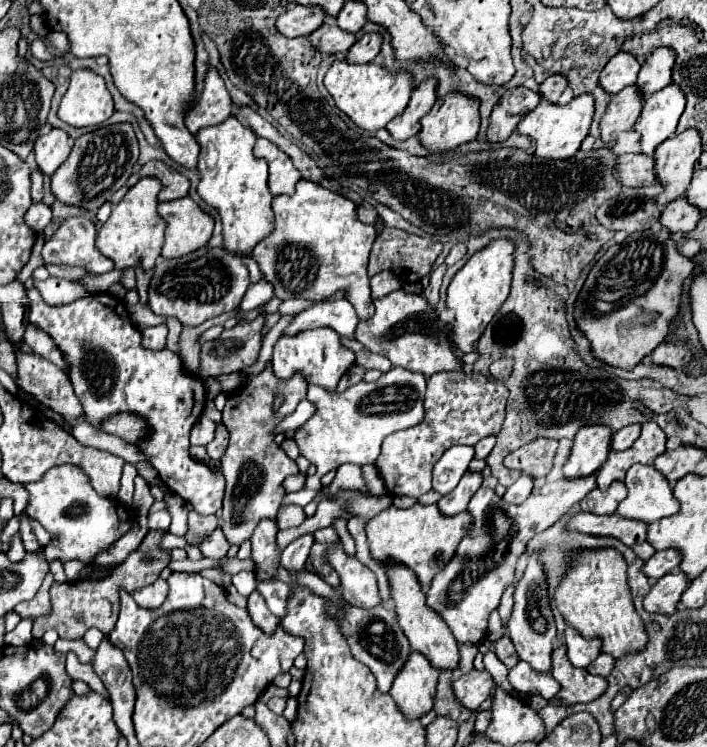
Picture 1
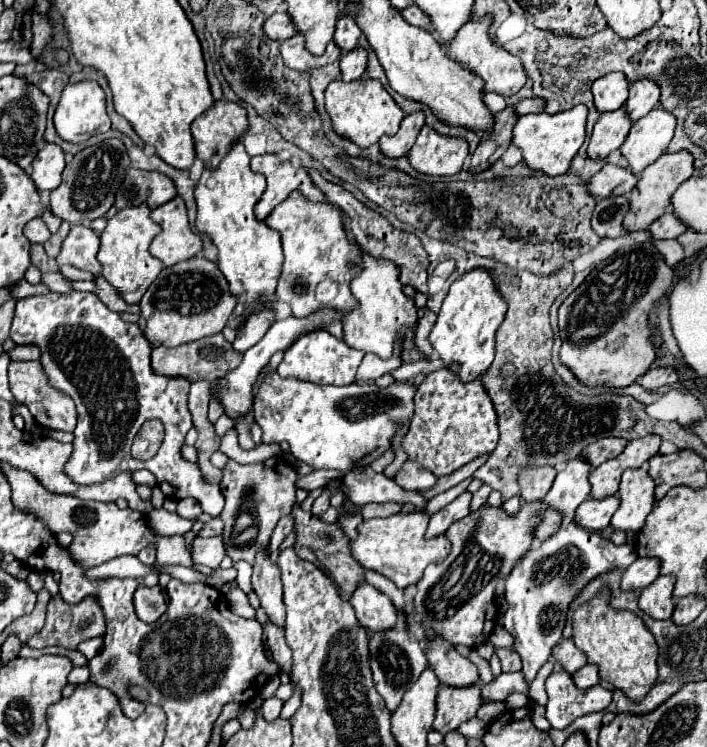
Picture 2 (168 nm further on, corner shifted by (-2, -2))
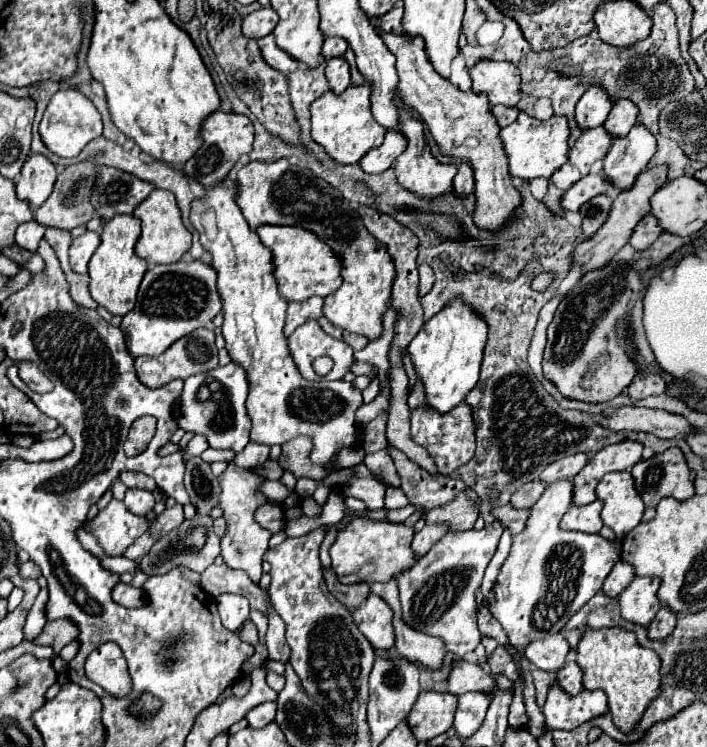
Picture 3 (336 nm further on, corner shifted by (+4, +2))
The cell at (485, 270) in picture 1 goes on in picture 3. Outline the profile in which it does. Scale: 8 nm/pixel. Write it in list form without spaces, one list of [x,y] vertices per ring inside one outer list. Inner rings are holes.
[[[453,299],[441,309],[433,319],[425,321],[421,331],[409,343],[409,353],[413,357],[413,365],[417,375],[425,383],[427,403],[435,407],[439,413],[445,413],[459,405],[465,395],[475,387],[481,369],[481,355],[485,351],[487,339],[487,323],[461,299]]]

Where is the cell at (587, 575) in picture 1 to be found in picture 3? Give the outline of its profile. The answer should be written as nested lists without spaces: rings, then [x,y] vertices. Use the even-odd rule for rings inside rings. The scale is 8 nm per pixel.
[[[621,627],[585,629],[581,643],[577,645],[577,663],[583,669],[583,687],[603,689],[607,693],[613,723],[621,731],[631,731],[641,719],[647,705],[659,695],[659,655],[651,649],[641,647],[633,631]]]

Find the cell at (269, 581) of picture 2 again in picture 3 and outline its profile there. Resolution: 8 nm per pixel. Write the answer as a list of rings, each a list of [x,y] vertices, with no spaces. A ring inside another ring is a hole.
[[[271,603],[267,607],[267,619],[269,619],[269,627],[267,627],[265,643],[269,649],[269,659],[287,661],[289,659],[289,645],[285,641],[285,623],[277,615],[277,611],[273,611]]]

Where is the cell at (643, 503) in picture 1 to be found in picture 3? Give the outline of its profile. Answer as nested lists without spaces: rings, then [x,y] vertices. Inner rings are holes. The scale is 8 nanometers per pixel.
[[[629,471],[607,473],[597,485],[597,497],[603,501],[601,519],[611,527],[617,539],[623,539],[643,517],[641,495],[637,495],[633,475]]]

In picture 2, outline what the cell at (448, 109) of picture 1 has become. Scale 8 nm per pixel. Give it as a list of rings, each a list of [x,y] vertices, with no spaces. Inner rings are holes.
[[[423,127],[415,145],[409,149],[407,159],[411,167],[425,175],[451,177],[463,169],[469,147],[463,139],[443,137],[429,127]]]

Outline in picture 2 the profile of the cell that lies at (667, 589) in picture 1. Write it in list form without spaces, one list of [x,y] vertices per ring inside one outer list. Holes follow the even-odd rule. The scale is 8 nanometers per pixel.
[[[665,575],[657,577],[651,585],[647,585],[641,595],[639,595],[639,609],[647,613],[653,619],[671,619],[673,613],[673,587],[675,587],[675,577]]]

